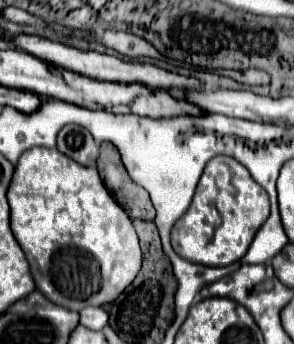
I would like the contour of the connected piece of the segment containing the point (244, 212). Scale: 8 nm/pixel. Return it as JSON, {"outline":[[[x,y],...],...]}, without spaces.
{"outline":[[[216,155],[208,161],[198,181],[192,205],[172,229],[172,247],[192,263],[210,267],[230,265],[244,257],[268,213],[268,193],[252,179],[250,171],[232,157]]]}

